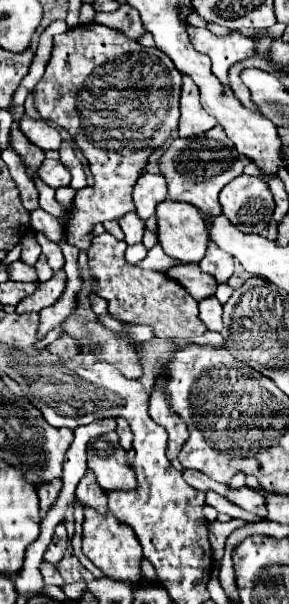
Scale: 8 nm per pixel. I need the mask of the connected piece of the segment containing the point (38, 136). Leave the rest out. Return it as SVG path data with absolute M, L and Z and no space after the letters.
M23 114L23 120L19 120L19 130L25 132L27 140L35 142L43 150L57 150L63 142L57 128L49 126L43 120L31 120L27 114Z

